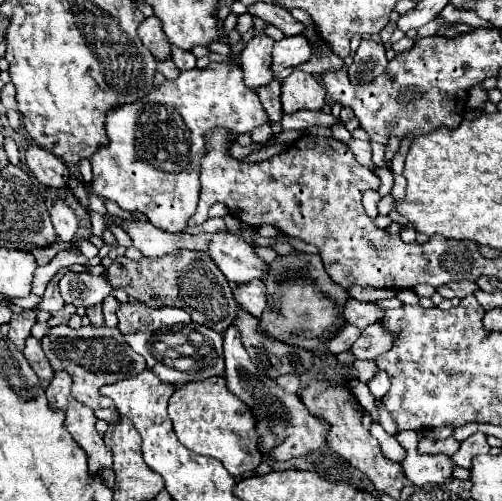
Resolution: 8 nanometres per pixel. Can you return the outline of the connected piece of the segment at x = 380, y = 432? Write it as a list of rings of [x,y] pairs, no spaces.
[[[374,423],[374,425],[372,425],[370,433],[378,439],[378,443],[380,443],[382,453],[384,453],[384,457],[386,457],[386,459],[390,459],[390,461],[402,461],[402,459],[404,459],[406,451],[404,451],[404,449],[400,447],[400,443],[398,443],[392,435],[388,435],[388,433],[378,425],[378,423]]]

